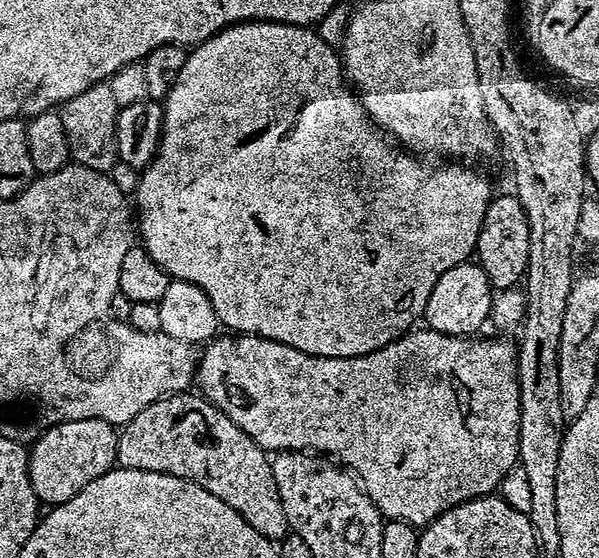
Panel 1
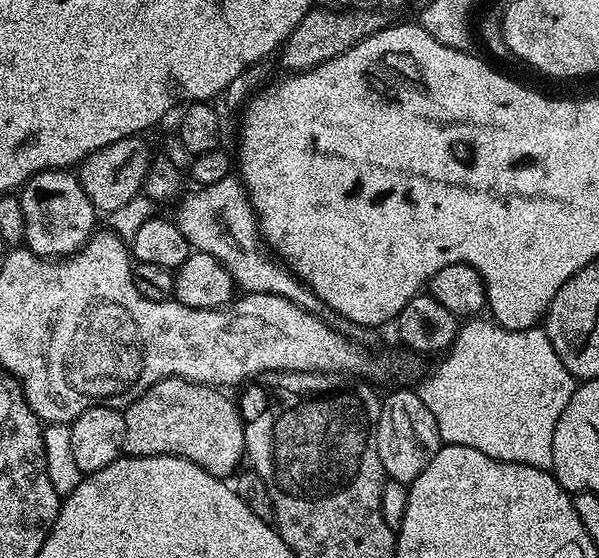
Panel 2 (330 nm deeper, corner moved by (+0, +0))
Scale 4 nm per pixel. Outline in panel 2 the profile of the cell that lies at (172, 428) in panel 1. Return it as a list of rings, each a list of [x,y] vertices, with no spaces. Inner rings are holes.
[[[181,376],[150,386],[146,394],[123,409],[123,451],[129,456],[177,456],[194,462],[212,476],[231,477],[241,467],[240,459],[243,461],[246,456],[244,420],[239,407],[220,392],[223,391],[219,387],[195,384]]]

